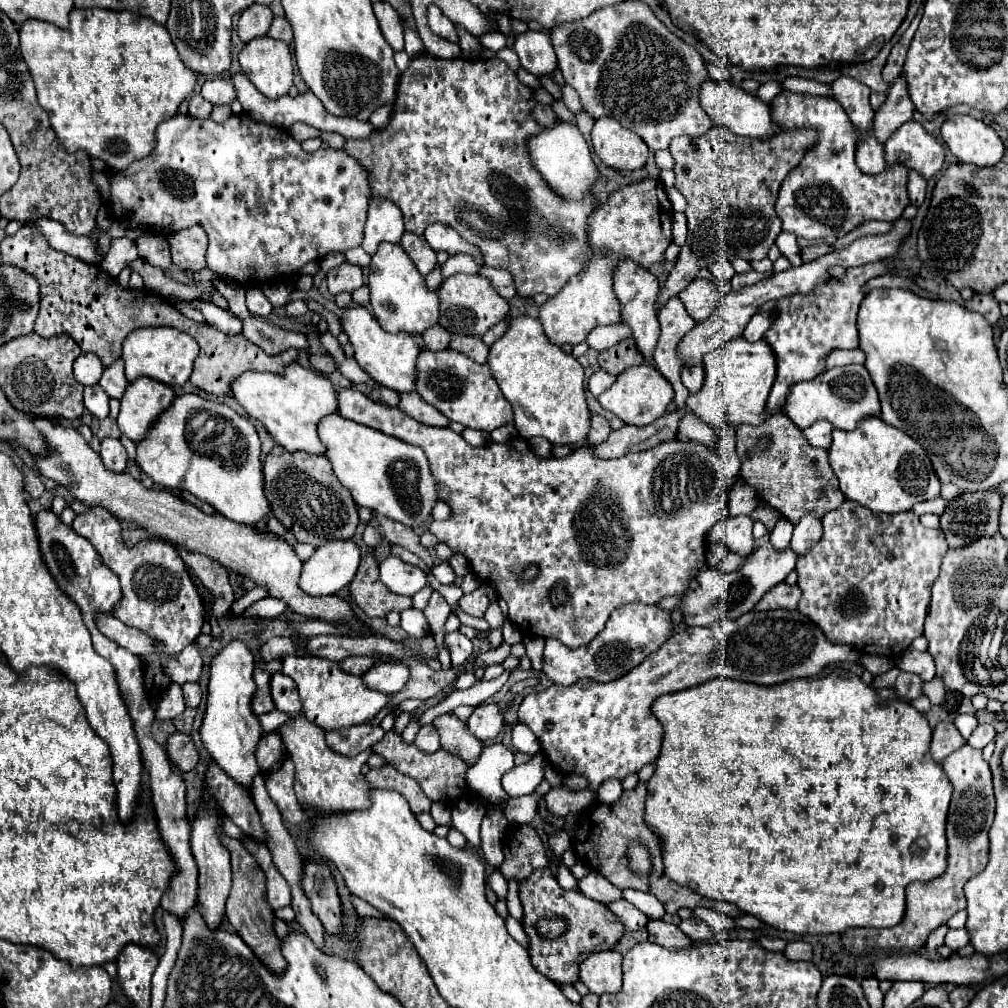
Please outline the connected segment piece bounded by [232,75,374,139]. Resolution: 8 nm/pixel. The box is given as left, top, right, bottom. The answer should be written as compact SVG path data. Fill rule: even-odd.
M234 75L232 81L234 81L236 93L238 93L238 101L242 103L244 113L246 113L250 119L258 121L258 123L264 123L264 121L266 121L266 125L274 125L274 127L280 127L280 125L282 125L284 129L288 129L288 127L294 125L296 121L302 121L302 123L308 123L310 127L316 127L316 129L320 129L320 131L334 131L334 133L338 133L338 135L342 135L342 137L346 137L346 139L368 139L370 133L374 133L374 127L372 127L370 123L360 123L360 121L354 121L354 119L350 119L350 117L330 117L330 115L326 113L322 101L318 101L318 97L316 97L314 93L310 93L310 91L300 93L298 97L288 97L288 95L284 95L284 97L272 101L272 99L268 99L266 95L262 95L262 93L254 87L254 83L252 83L250 79L246 79L244 75Z

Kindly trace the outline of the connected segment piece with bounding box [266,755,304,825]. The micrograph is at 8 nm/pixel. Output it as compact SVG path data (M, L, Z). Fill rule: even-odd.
M286 755L282 759L282 765L274 773L266 773L266 789L274 803L280 809L280 815L284 821L292 825L304 823L304 811L298 805L296 793L294 793L294 763Z

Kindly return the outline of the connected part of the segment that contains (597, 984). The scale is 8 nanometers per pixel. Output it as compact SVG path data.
M618 951L592 953L580 965L580 981L594 993L618 993L622 989L622 955Z

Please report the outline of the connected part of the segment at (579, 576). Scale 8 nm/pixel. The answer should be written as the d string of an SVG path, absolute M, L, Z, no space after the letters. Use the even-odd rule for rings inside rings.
M348 387L342 389L338 393L338 401L340 401L340 415L346 419L352 419L356 423L362 423L366 427L372 427L376 431L382 431L386 435L394 435L396 439L402 439L410 445L422 447L422 451L426 453L428 461L430 461L430 469L434 473L434 477L438 477L438 489L442 493L442 501L446 501L452 507L452 517L448 521L434 521L430 525L430 533L438 537L440 543L446 543L448 547L460 551L468 563L470 569L474 571L474 575L482 581L482 583L490 583L496 587L496 593L508 603L508 619L512 623L516 623L516 627L524 633L524 635L540 635L540 637L556 637L558 641L562 641L568 649L578 649L584 647L590 639L594 639L598 635L600 629L604 629L608 615L612 613L612 609L626 605L626 603L646 603L646 605L656 605L662 597L668 595L676 595L688 589L688 575L690 571L706 559L706 537L710 533L710 529L728 517L728 491L734 485L734 481L738 479L740 473L740 461L738 455L734 451L734 437L728 431L722 431L722 443L724 443L724 451L720 455L716 455L714 451L706 449L700 443L692 443L688 439L672 439L672 441L664 441L654 449L648 451L640 451L640 453L628 453L624 457L618 459L600 459L594 453L592 445L582 445L578 449L574 449L570 455L562 457L562 459L554 459L554 457L538 457L526 439L516 437L510 439L506 443L488 443L482 447L472 447L470 443L464 441L462 435L454 433L450 427L428 427L424 423L414 421L412 417L408 417L404 411L400 409L392 409L386 407L382 403L372 401L370 397L366 397L364 393ZM536 565L538 567L538 575L530 581L530 583L522 583L520 575L526 567Z

